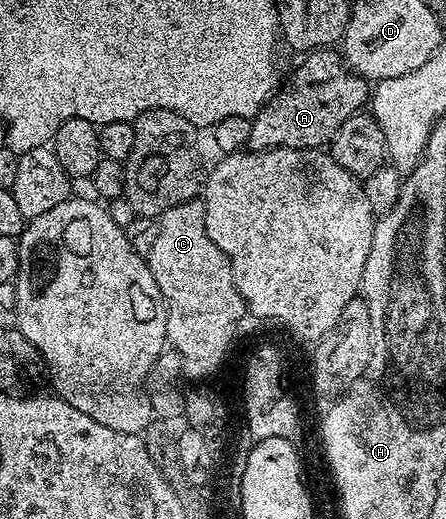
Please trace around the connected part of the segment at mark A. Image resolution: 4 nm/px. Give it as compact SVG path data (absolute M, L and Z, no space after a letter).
M336 48L312 49L300 60L289 82L286 85L284 82L252 118L247 144L250 150L319 149L328 146L339 127L343 127L351 115L366 108L371 97L370 82L352 72Z

